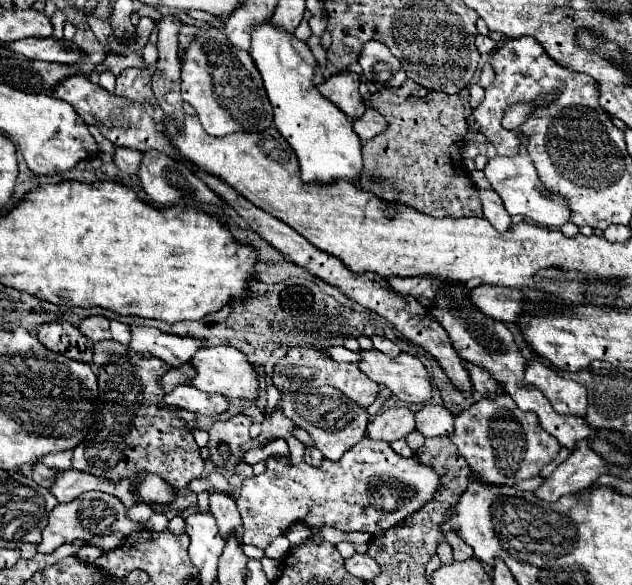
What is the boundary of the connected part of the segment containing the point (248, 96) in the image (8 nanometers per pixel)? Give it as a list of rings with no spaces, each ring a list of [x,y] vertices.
[[[210,26],[206,30],[198,28],[198,34],[194,36],[190,46],[182,54],[182,98],[196,110],[204,130],[212,136],[226,136],[236,130],[258,132],[262,128],[272,126],[272,106],[268,102],[264,84],[262,84],[262,76],[260,76],[250,52],[240,50],[234,44],[230,44],[224,30],[216,28],[216,26]]]

